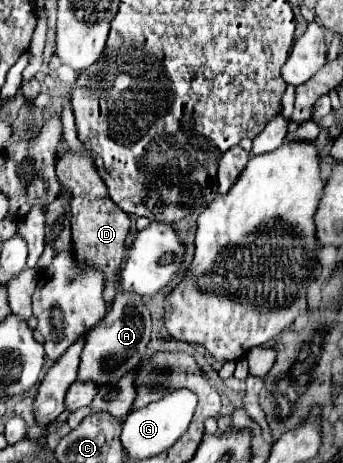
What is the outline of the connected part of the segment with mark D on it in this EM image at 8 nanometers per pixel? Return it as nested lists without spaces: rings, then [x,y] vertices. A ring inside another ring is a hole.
[[[69,149],[59,153],[57,159],[57,177],[61,183],[61,193],[71,191],[71,229],[73,229],[73,251],[81,263],[99,267],[105,277],[105,301],[111,303],[119,293],[119,265],[127,255],[127,235],[131,229],[131,219],[125,211],[121,211],[111,197],[107,195],[107,187],[95,169],[95,161],[91,153],[85,151],[77,155]]]

